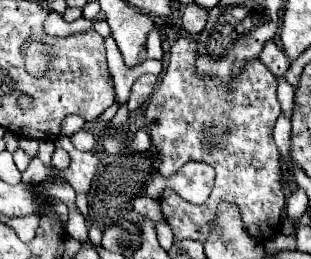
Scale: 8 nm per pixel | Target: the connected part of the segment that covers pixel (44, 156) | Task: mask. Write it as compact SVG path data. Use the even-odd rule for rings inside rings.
M42 140L40 142L40 150L38 150L38 158L46 166L52 166L52 154L54 154L54 142L52 140Z

